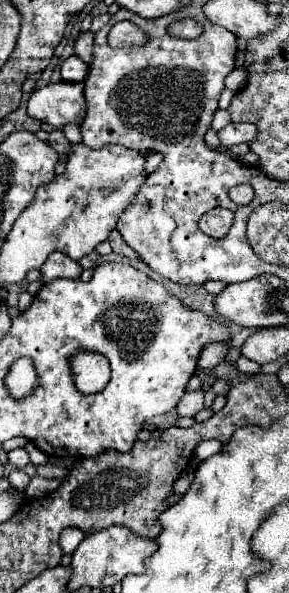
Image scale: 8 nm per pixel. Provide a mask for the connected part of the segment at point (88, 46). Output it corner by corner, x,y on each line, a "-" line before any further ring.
86,32
86,34
80,34
80,38
76,40
76,46
74,46
74,52
86,62
86,64
90,64
92,60
92,38
94,38
94,34
92,32

